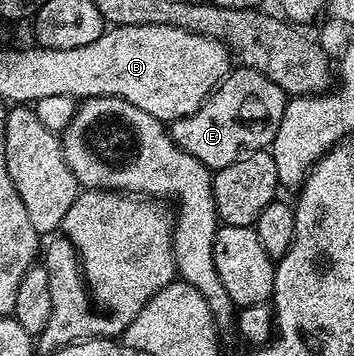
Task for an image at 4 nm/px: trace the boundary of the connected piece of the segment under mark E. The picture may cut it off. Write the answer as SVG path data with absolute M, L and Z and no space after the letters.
M235 67L211 92L196 114L173 121L168 131L174 144L211 170L236 162L248 152L266 150L273 145L280 118L284 118L287 95L274 80L251 68Z

